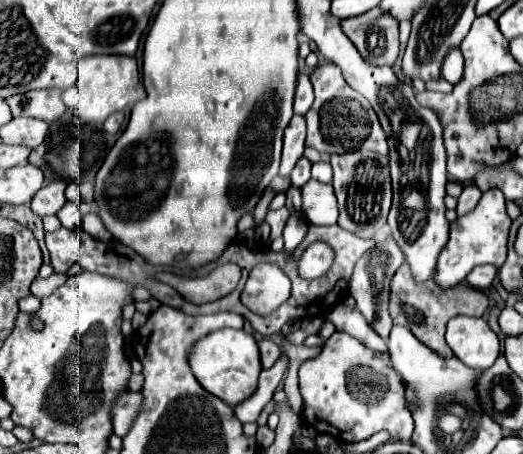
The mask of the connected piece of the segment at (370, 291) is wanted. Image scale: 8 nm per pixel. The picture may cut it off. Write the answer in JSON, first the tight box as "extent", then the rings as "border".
{"extent":[350,237,404,339],"border":[[[386,237],[380,247],[370,249],[362,255],[362,259],[354,267],[354,275],[350,279],[350,295],[356,299],[356,309],[366,317],[368,325],[382,337],[388,339],[392,329],[392,319],[388,315],[388,299],[390,299],[390,279],[394,277],[396,269],[404,263],[404,253],[396,245],[392,237]]]}

